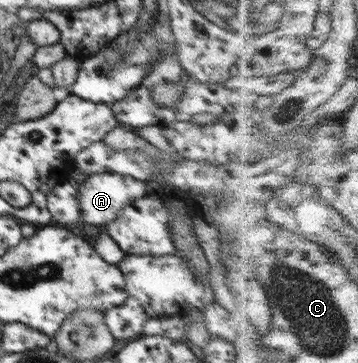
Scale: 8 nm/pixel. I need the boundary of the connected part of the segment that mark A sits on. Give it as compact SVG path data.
M119 173L90 174L76 188L82 220L87 226L110 224L123 207L147 193L147 182Z

